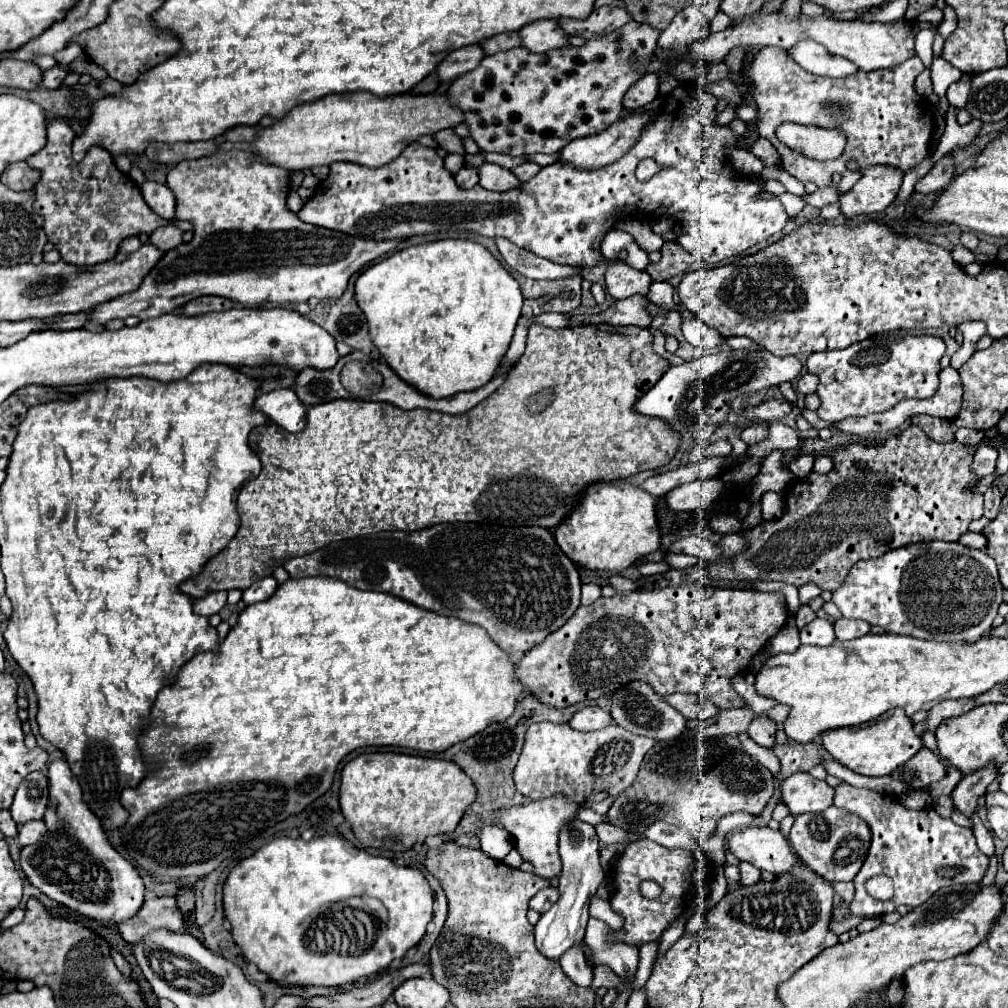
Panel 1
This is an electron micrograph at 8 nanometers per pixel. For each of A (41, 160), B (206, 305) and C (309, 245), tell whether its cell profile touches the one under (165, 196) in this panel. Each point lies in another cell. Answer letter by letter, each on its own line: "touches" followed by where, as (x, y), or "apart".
A: touches (150, 207)
B: apart
C: touches (175, 198)

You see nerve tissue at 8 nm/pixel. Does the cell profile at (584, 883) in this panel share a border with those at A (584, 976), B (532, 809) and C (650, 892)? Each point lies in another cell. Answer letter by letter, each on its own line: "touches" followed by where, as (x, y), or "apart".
A: touches (568, 951)
B: touches (558, 844)
C: apart

